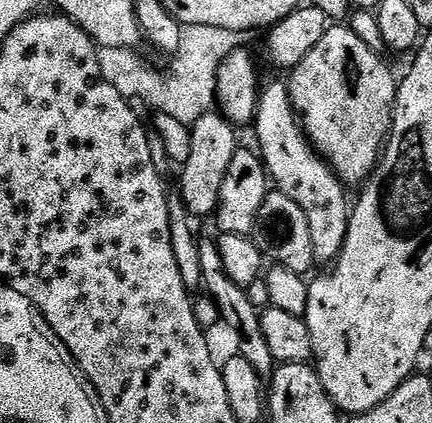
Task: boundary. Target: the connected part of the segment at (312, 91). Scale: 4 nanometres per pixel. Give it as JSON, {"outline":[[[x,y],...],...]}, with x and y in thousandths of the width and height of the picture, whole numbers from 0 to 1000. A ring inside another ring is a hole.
{"outline":[[[769,61],[745,99],[736,99],[736,109],[727,109],[727,118],[718,118],[718,128],[708,128],[708,137],[699,137],[699,147],[671,170],[676,246],[685,253],[715,331],[806,440],[840,437],[861,414],[880,385],[898,317],[907,307],[921,189],[880,144],[880,130],[873,116],[847,109],[847,99],[829,90],[813,61]]]}

